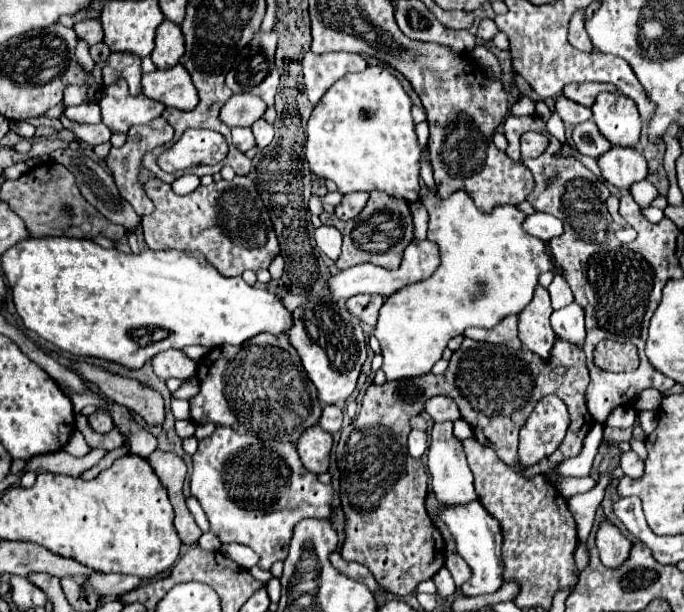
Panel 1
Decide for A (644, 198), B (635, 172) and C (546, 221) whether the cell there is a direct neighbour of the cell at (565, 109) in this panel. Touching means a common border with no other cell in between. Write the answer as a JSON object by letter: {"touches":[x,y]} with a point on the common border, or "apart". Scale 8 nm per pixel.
{"A":"apart","B":"apart","C":"apart"}

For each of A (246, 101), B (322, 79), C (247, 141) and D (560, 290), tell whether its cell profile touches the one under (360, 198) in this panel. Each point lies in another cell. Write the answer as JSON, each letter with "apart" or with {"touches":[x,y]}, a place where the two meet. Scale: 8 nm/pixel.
{"A":"apart","B":"apart","C":"apart","D":"apart"}

